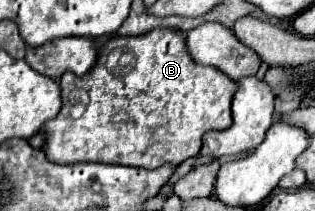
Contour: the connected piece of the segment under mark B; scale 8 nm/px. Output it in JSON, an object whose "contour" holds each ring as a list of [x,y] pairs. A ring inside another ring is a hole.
{"contour":[[[159,28],[159,30],[151,30],[149,34],[141,34],[141,36],[115,36],[111,38],[107,44],[103,44],[99,48],[97,54],[97,62],[93,66],[93,70],[89,70],[85,76],[75,76],[75,74],[63,74],[61,78],[61,98],[63,98],[63,106],[59,110],[59,114],[49,120],[43,130],[47,134],[45,138],[45,154],[51,162],[55,164],[77,164],[77,162],[103,162],[103,164],[121,164],[121,166],[139,166],[139,168],[159,168],[163,164],[173,164],[179,166],[181,162],[185,162],[187,158],[193,158],[199,154],[201,150],[201,138],[205,132],[209,130],[225,130],[233,124],[231,120],[231,100],[233,94],[237,92],[237,82],[231,80],[227,74],[223,74],[221,70],[213,68],[213,66],[203,66],[197,64],[185,44],[185,32],[181,30],[167,30],[167,28]],[[83,106],[83,114],[75,118],[75,108]]]}

